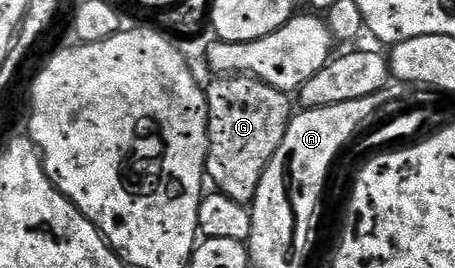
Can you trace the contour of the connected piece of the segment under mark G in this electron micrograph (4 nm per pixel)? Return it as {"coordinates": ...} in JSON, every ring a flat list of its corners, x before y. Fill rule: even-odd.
{"coordinates":[[222,75,212,80,213,84,205,87,205,100,207,101,207,109,209,110,209,152,207,153,207,161,205,162,205,174,210,184,214,183,216,190,222,195,231,197,231,201,239,201,246,205,252,204,255,197,255,189,259,189,259,177,263,177,263,169,267,169,267,165,271,161,271,157,275,157,275,149,279,149,279,141,283,141,283,133,287,133,287,125,291,118,291,110,289,111,290,96,286,92,269,87,265,83,259,82,251,75]]}

